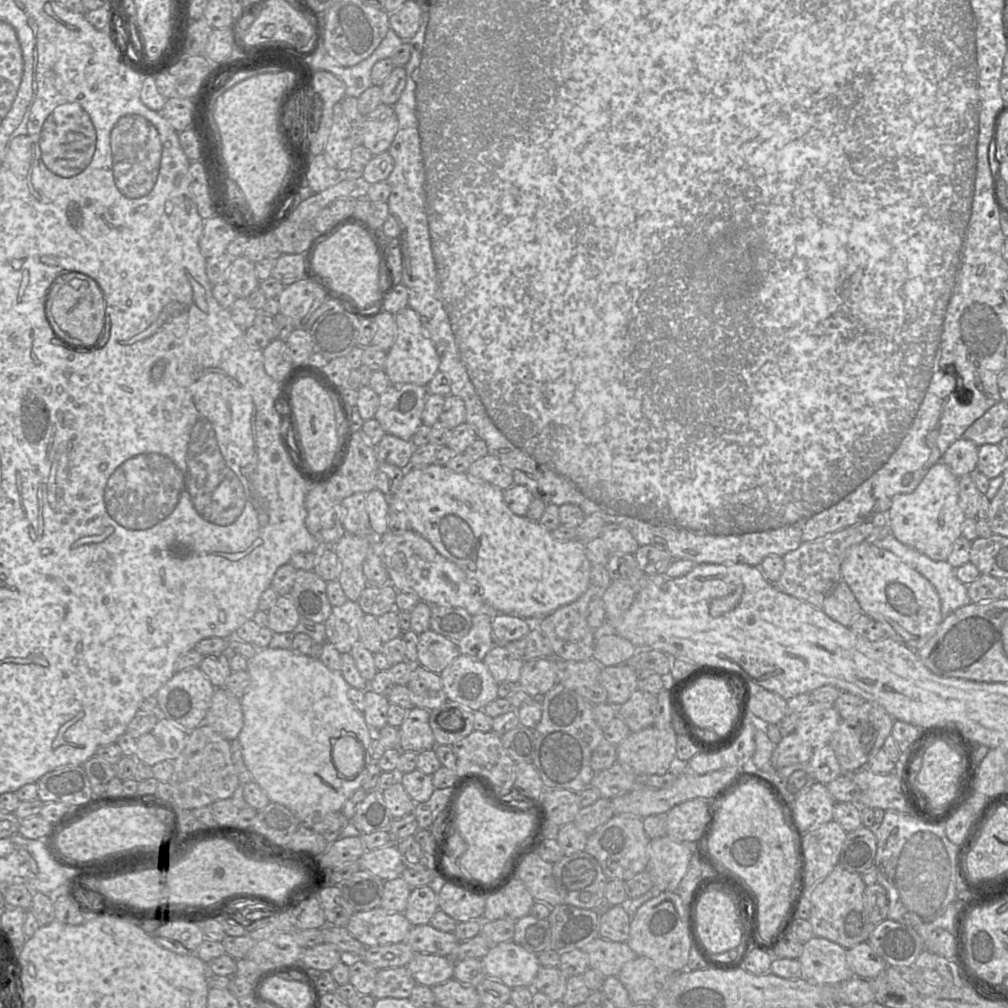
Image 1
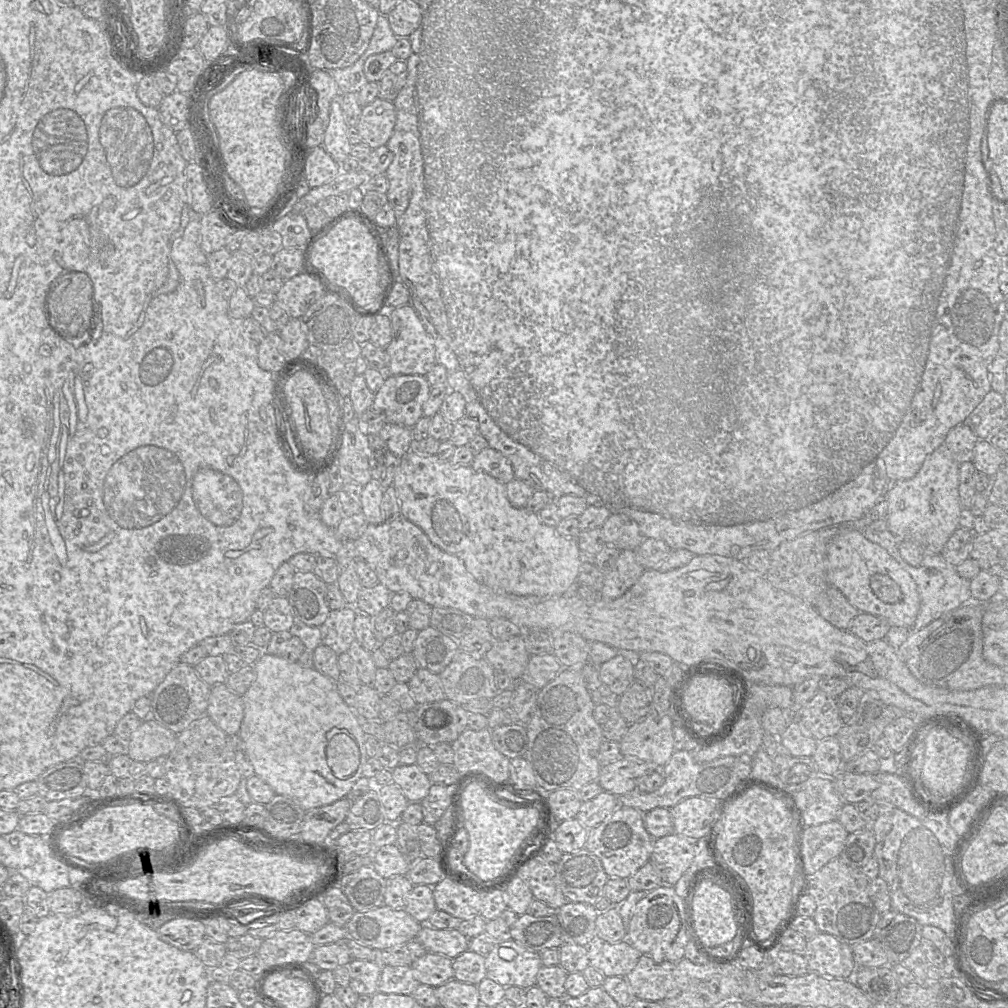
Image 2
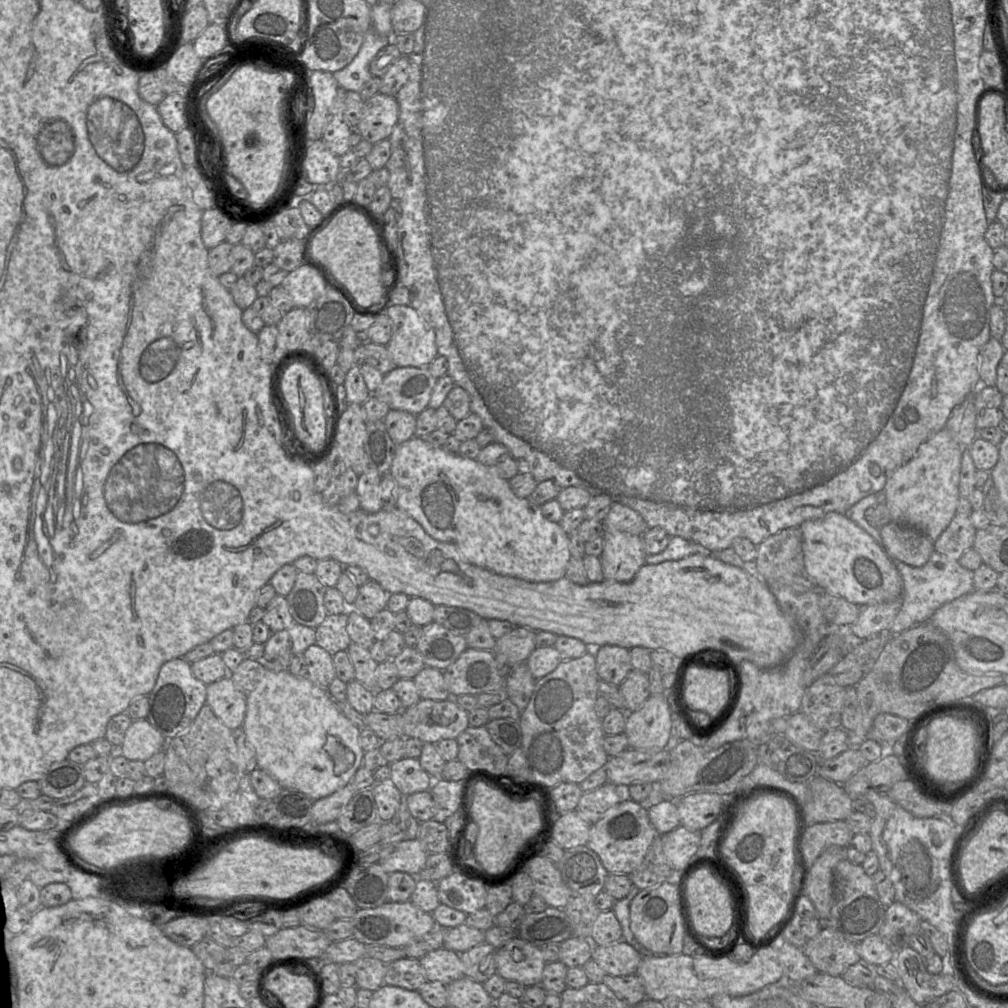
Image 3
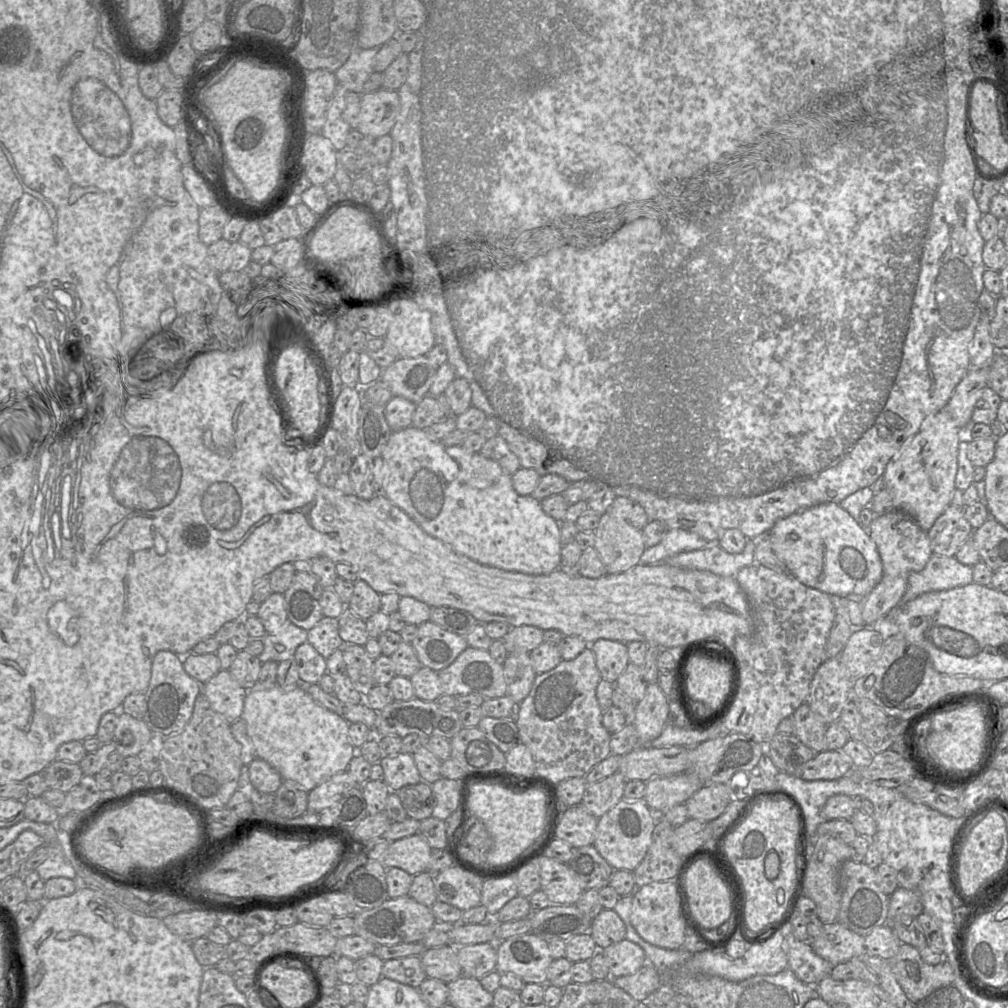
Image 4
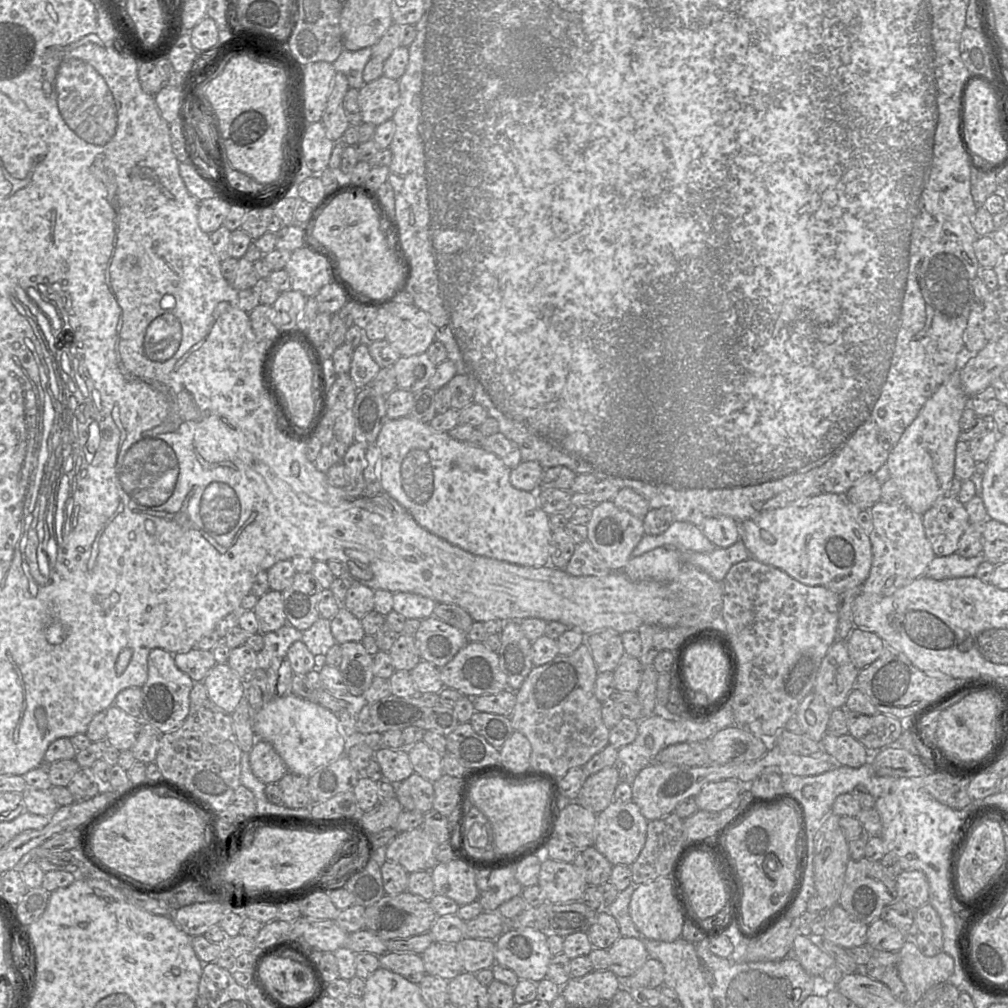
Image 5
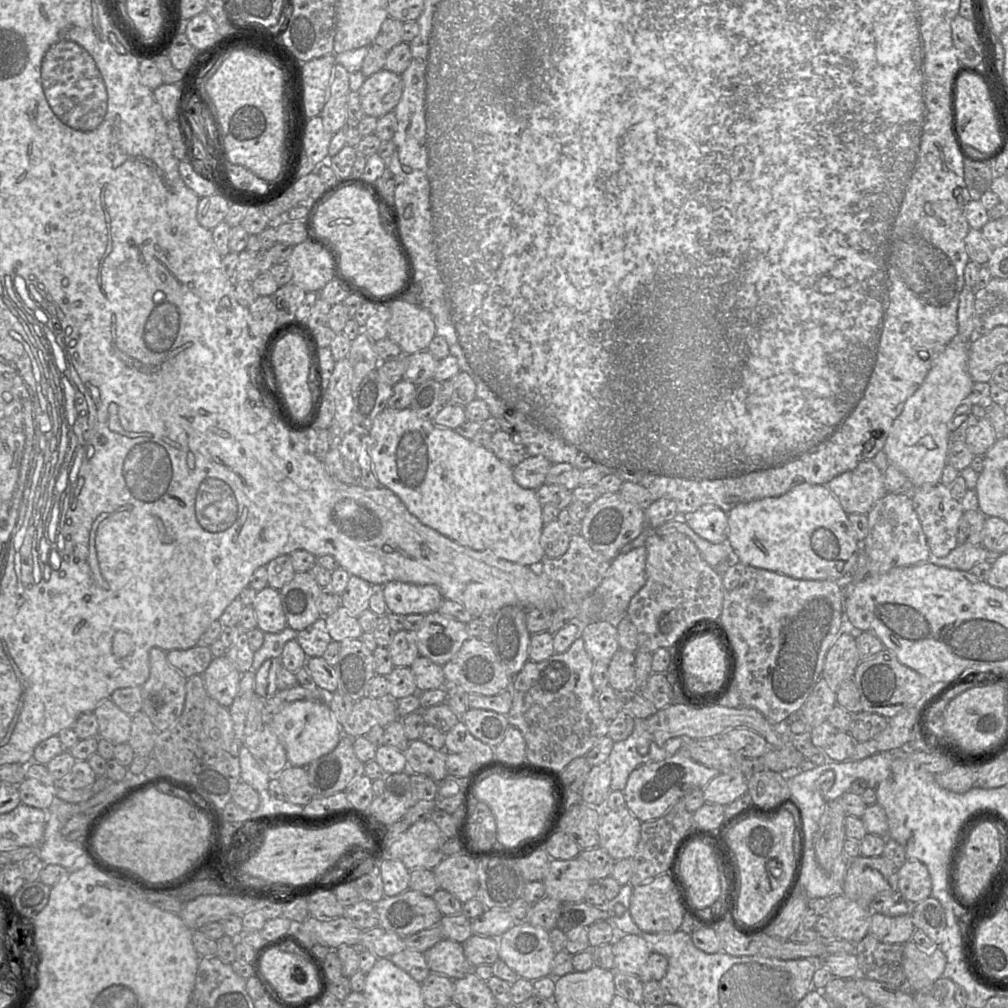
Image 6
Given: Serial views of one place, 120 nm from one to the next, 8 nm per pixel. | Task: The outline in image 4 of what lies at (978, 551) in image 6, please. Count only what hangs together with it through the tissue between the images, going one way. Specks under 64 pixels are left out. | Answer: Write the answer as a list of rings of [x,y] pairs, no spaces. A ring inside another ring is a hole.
[[[932,553],[922,570],[909,574],[900,604],[905,605],[927,592],[949,590],[972,582],[973,567],[959,562],[955,556]]]

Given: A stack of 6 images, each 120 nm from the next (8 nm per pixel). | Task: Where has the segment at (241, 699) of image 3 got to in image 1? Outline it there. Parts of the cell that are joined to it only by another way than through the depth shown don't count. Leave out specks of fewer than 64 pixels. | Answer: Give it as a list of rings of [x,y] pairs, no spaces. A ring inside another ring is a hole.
[[[225,687],[216,688],[204,723],[228,741],[237,739],[244,725],[240,699]]]

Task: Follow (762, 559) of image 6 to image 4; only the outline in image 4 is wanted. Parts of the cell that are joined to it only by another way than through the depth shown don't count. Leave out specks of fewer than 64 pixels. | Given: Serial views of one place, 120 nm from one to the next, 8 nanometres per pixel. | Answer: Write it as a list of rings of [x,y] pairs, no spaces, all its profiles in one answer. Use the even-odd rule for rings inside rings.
[[[823,503],[777,521],[769,530],[771,548],[802,584],[830,596],[865,597],[880,581],[883,566],[877,547],[861,525],[838,503]]]

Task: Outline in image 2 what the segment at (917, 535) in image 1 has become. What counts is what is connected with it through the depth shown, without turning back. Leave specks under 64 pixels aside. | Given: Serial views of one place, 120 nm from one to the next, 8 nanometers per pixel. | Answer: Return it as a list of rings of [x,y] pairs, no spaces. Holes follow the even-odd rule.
[[[943,444],[929,454],[918,473],[911,479],[897,482],[888,493],[888,530],[899,539],[909,539],[924,550],[940,554],[959,527],[959,464]]]

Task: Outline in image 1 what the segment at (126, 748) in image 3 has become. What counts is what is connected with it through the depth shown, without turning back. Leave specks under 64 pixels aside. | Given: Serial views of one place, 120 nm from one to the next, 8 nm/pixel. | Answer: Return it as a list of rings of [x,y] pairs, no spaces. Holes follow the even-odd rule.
[[[160,718],[150,732],[137,739],[134,757],[137,761],[141,761],[151,767],[164,760],[173,761],[184,749],[189,732],[191,731],[184,730],[171,720]]]

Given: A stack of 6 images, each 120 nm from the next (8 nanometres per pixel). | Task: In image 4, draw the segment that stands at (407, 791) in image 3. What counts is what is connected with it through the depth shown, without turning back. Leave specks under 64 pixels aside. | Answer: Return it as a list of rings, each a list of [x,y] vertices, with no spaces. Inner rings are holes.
[[[399,752],[394,756],[383,756],[379,763],[383,769],[383,781],[391,791],[422,781],[412,754]]]

